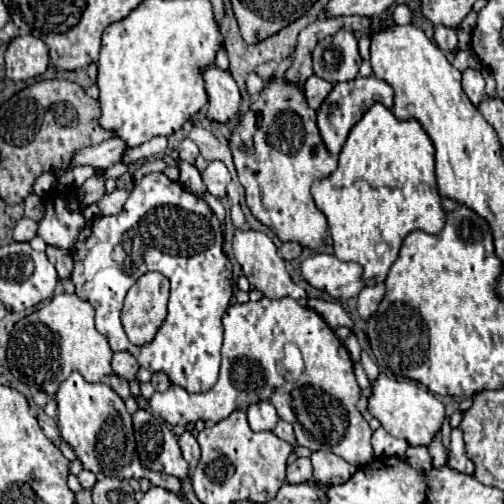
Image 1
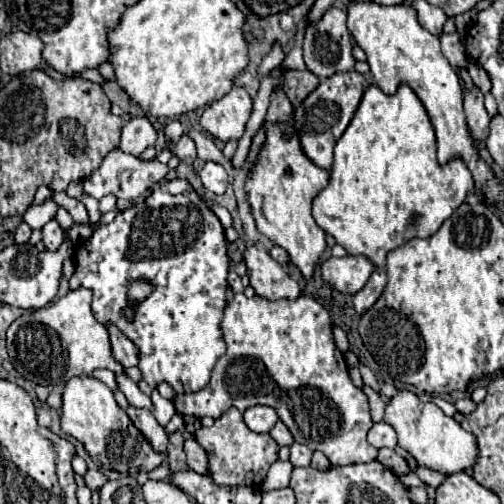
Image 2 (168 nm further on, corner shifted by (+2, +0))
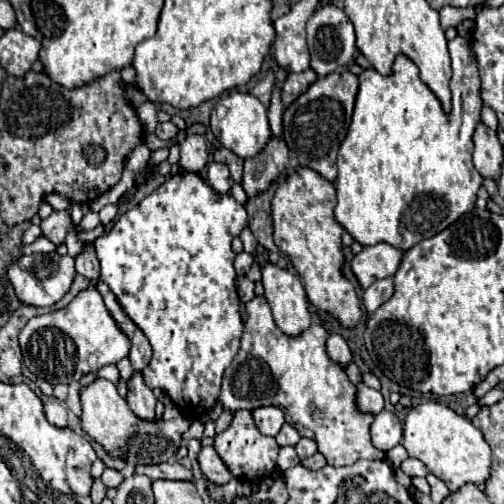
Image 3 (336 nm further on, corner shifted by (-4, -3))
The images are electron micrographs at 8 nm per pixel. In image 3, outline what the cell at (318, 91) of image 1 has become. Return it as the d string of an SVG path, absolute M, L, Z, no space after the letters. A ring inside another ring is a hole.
M311 68L299 74L289 74L287 82L283 84L283 104L285 106L293 104L315 80L317 80L317 74Z

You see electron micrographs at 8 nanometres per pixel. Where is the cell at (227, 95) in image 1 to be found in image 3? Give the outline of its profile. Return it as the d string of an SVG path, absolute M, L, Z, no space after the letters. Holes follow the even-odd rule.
M231 90L227 94L221 96L219 106L211 112L211 132L217 138L217 142L225 148L229 148L231 152L235 152L239 158L253 158L269 140L271 130L269 130L269 120L267 120L267 108L253 96L247 92L237 92ZM221 108L225 108L225 112L219 112Z

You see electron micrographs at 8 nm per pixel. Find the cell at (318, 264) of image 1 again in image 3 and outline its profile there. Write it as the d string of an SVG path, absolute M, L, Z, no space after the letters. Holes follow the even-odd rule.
M375 244L365 246L359 254L351 260L351 270L359 280L361 288L367 290L375 280L393 276L401 262L401 252L389 244Z

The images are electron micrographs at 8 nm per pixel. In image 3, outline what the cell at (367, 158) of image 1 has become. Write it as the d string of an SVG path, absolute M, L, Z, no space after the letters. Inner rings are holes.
M457 36L449 40L448 51L452 68L451 114L443 112L437 96L433 96L428 86L419 80L417 66L405 56L397 56L391 76L381 76L373 68L363 70L363 74L359 76L359 94L353 120L337 156L339 176L335 180L337 206L333 216L343 226L343 230L349 232L361 246L385 242L401 252L407 252L417 242L431 238L451 226L461 214L469 212L475 206L477 190L483 182L483 176L473 166L471 136L477 122L481 120L481 78L471 46L465 38Z

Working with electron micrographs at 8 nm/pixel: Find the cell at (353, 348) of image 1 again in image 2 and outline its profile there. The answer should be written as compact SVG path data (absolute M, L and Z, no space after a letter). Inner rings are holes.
M359 363L358 368L360 370L363 382L370 386L375 392L380 393L378 380L374 373L363 363Z

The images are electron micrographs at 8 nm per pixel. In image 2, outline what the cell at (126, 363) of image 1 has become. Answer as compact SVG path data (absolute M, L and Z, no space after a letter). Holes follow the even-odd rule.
M107 323L109 327L109 335L111 335L111 345L113 345L113 355L115 359L123 365L123 367L133 367L139 363L139 349L137 345L127 339L113 323Z

